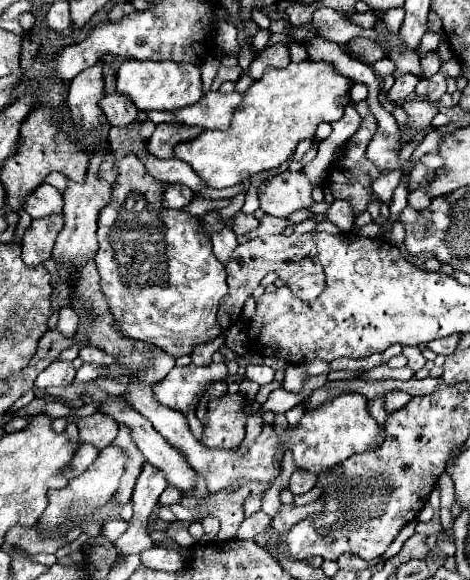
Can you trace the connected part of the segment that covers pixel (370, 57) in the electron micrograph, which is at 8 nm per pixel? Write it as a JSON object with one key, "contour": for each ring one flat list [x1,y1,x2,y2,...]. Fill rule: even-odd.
{"contour":[[357,37,357,39,351,39,351,41,347,43,347,47,349,47,351,53,355,53,355,55,357,55,363,63,367,63,367,65,373,65,375,61,379,61,379,59,385,57,381,45,375,43,373,39]]}

